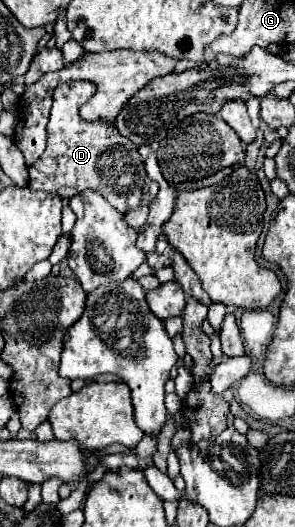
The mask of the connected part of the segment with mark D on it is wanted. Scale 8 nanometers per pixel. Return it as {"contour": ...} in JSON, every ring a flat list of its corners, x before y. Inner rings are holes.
{"contour":[[66,81,54,91,54,105,48,123,48,145,46,151,28,167,28,187,56,193,64,199,74,197,86,189,100,191,104,199,126,213,142,203,142,187,146,181,144,161,138,155,138,147,118,135,114,125,94,121,86,123,78,117,78,107,94,95,94,85,84,81]]}

